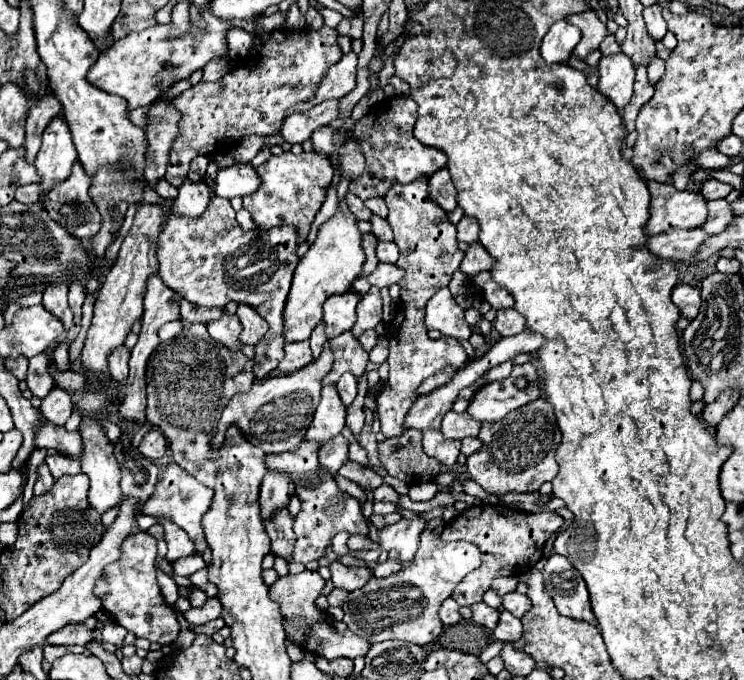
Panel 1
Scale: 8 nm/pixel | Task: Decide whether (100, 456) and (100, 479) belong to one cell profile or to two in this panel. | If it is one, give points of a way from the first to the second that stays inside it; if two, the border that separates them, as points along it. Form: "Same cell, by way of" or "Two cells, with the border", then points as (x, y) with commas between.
Same cell, by way of (100, 468)

